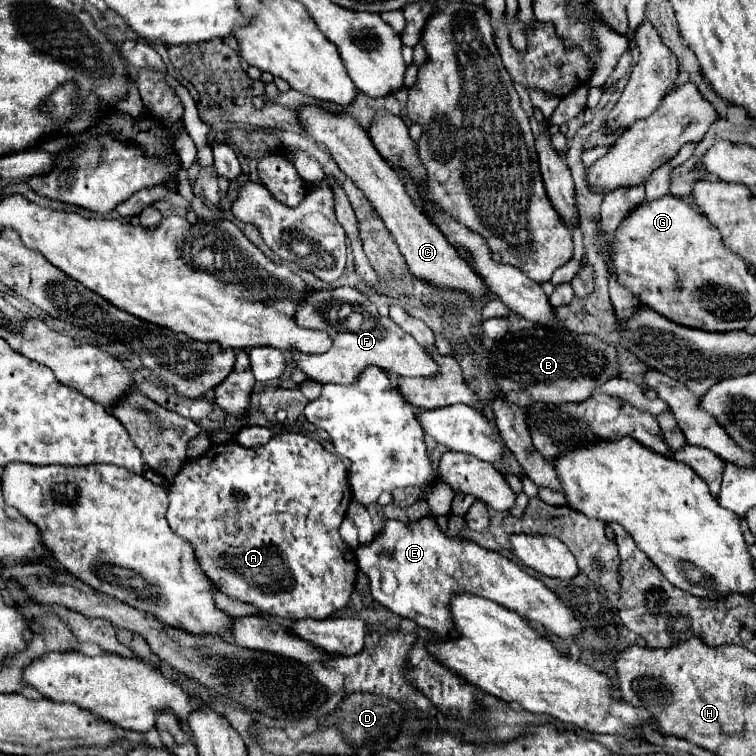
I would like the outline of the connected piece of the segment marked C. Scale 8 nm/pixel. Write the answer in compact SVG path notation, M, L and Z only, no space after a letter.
M318 106L298 108L298 112L300 112L300 120L304 124L306 134L314 138L318 144L324 144L326 148L330 148L330 154L340 166L340 170L370 200L372 208L378 212L378 216L384 220L386 228L394 236L410 272L434 286L464 290L472 294L476 300L482 300L484 292L488 290L482 278L476 272L472 272L472 266L464 258L458 256L458 252L448 244L448 240L428 220L428 216L418 206L414 206L412 198L408 196L402 184L400 174L394 168L390 168L386 160L382 160L370 136L358 126L358 122L350 114L330 114Z

